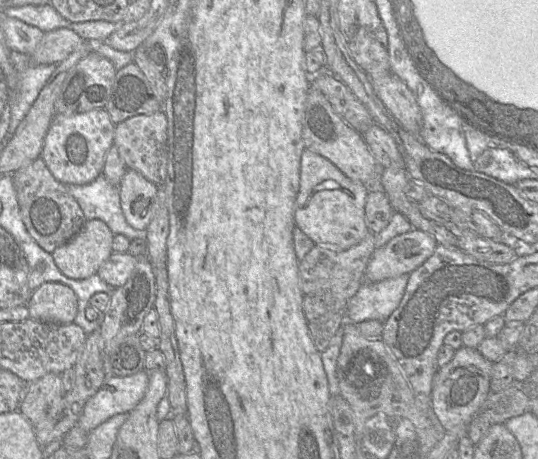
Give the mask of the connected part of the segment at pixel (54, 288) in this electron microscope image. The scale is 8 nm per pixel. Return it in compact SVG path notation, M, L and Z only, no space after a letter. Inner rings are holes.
M46 282L36 288L26 304L29 318L47 323L69 324L77 315L74 291L59 282Z

